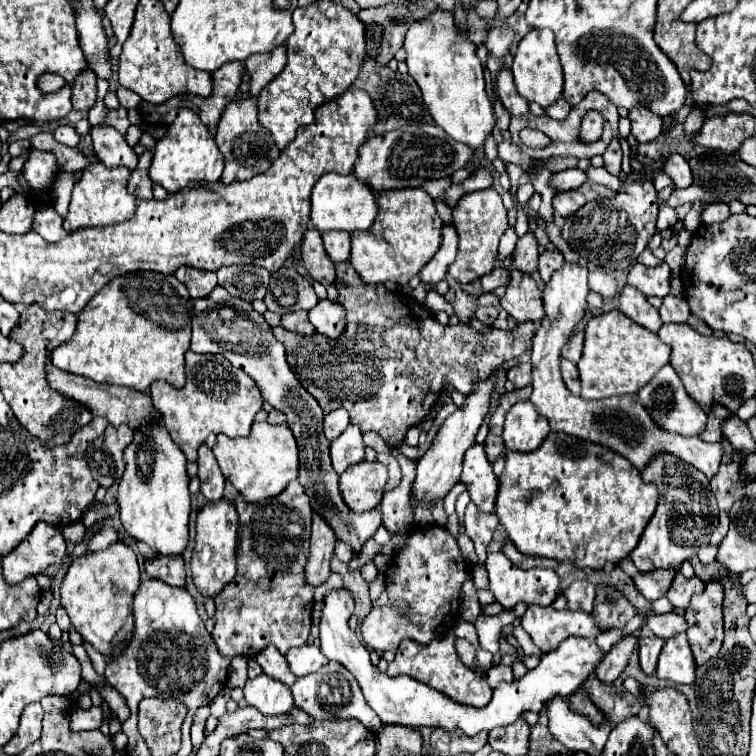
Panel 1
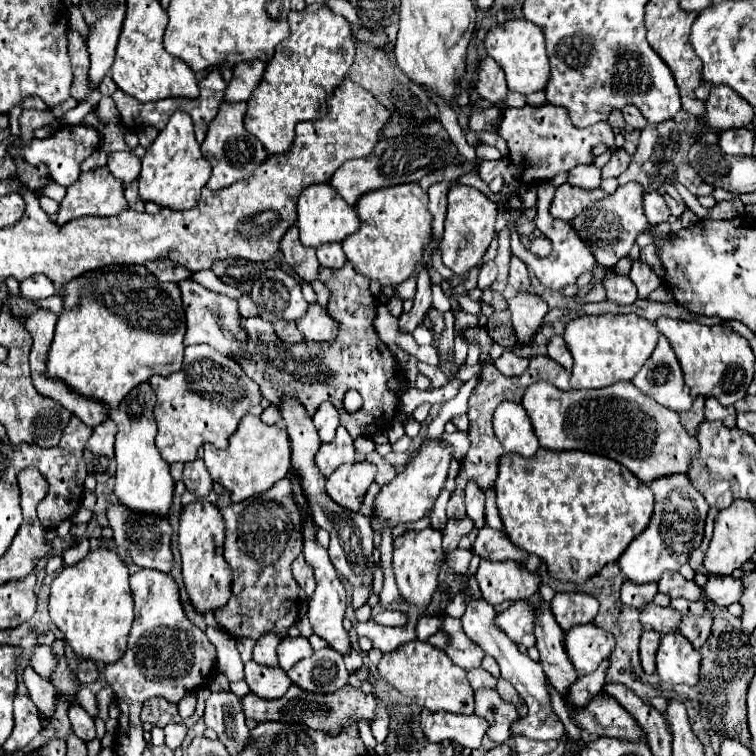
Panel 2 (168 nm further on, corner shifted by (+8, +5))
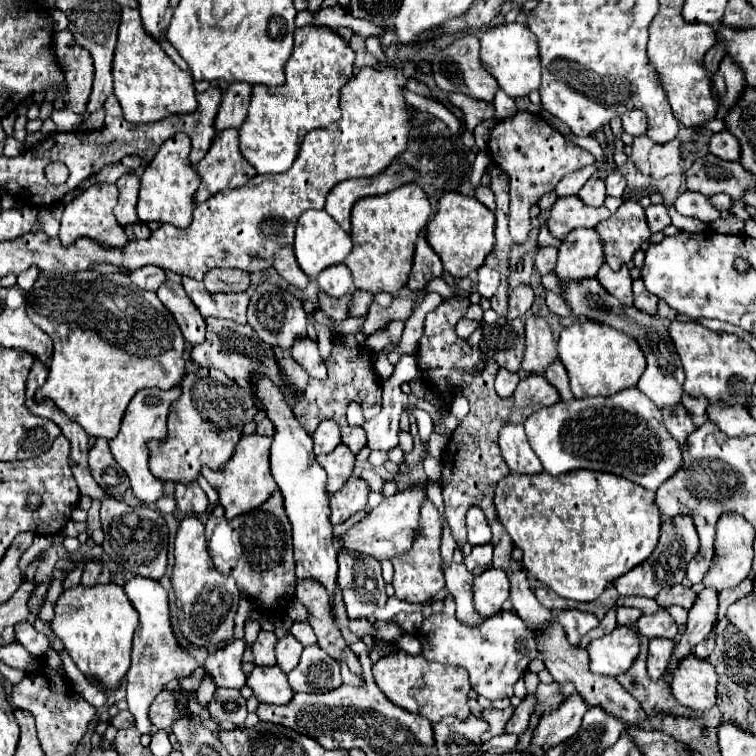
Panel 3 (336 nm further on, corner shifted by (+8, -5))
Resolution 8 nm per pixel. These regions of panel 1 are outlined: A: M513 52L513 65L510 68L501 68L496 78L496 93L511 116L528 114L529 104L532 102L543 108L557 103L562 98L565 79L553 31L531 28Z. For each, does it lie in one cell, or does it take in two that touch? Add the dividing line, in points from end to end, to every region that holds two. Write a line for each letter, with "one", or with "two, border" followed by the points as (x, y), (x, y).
A: two, border (510, 68), (516, 90), (529, 103)

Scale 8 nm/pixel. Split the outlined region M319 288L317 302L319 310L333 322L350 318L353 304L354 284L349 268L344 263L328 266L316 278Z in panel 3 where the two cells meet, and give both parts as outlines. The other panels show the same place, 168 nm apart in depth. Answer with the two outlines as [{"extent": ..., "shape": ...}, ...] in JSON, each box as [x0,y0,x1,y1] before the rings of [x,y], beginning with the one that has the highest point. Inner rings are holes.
[{"extent":[316,263,354,296],"shape":[[[344,263],[328,266],[316,278],[322,292],[331,296],[345,296],[354,291],[353,277]]]},{"extent":[317,291,353,322],"shape":[[[320,291],[318,293],[317,302],[319,310],[323,310],[326,316],[331,318],[333,322],[341,322],[350,318],[350,308],[353,304],[353,294],[345,294],[345,296],[331,296]]]}]

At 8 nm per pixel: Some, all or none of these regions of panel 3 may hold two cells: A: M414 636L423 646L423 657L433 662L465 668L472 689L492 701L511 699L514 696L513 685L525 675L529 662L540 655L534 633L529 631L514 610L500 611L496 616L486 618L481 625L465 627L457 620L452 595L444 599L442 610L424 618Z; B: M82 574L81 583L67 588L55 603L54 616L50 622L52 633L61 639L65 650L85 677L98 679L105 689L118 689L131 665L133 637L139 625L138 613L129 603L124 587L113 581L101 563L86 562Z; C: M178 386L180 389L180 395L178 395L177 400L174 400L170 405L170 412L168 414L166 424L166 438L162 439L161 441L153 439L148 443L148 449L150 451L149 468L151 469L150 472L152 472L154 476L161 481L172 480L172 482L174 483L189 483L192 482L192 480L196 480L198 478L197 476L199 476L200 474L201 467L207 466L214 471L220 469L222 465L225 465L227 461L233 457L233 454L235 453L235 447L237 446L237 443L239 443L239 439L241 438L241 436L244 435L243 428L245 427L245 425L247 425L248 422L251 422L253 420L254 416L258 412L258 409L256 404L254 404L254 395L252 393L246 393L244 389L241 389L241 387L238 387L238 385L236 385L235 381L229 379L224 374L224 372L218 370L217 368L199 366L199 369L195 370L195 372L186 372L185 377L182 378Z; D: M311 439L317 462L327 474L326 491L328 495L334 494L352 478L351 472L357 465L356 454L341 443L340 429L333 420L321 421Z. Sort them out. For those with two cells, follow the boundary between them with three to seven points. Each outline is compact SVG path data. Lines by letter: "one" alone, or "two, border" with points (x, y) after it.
A: one
B: two, border (112, 580), (95, 582), (93, 584), (81, 583)
C: one
D: two, border (340, 443), (328, 453), (316, 456)

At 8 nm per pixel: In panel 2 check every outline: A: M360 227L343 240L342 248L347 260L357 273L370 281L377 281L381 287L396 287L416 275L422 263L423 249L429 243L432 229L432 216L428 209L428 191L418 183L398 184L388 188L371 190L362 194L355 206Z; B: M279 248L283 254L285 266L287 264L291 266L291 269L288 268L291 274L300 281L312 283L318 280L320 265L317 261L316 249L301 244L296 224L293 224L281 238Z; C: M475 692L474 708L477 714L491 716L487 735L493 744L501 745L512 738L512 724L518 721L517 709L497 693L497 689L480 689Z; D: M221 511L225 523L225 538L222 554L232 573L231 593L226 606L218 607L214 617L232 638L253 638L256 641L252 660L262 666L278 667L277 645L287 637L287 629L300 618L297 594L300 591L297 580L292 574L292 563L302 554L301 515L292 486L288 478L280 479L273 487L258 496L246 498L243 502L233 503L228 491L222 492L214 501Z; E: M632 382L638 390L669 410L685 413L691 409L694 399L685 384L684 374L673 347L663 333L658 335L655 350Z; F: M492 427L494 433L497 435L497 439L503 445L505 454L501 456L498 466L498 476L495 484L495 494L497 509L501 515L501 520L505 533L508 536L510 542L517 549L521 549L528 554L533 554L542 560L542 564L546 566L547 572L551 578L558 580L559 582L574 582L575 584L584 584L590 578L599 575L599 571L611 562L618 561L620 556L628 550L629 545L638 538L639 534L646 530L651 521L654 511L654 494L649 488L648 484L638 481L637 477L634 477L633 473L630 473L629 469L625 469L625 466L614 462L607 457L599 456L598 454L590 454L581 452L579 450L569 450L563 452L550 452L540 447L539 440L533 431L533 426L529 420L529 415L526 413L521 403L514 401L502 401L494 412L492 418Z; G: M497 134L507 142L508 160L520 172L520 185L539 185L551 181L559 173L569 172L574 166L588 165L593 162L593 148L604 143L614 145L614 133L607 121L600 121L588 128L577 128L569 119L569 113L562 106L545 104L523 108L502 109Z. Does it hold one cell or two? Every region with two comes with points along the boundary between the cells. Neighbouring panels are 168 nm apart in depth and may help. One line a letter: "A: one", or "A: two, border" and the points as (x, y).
A: one
B: one
C: one
D: two, border (282, 638), (274, 632), (265, 632), (255, 640)
E: one
F: two, border (539, 446), (530, 457), (524, 457), (516, 453), (506, 453)
G: one

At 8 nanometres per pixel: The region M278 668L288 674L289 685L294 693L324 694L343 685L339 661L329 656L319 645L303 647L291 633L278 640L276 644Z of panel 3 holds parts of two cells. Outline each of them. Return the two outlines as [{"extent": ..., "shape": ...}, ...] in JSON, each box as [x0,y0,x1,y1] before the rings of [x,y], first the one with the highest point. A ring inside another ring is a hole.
[{"extent":[276,633,303,674],"shape":[[[289,633],[284,638],[279,639],[276,644],[276,666],[281,668],[284,674],[289,674],[299,664],[303,650],[303,644]]]},{"extent":[288,645,343,694],"shape":[[[319,645],[304,647],[299,664],[288,674],[294,693],[324,694],[343,685],[339,661]]]}]

